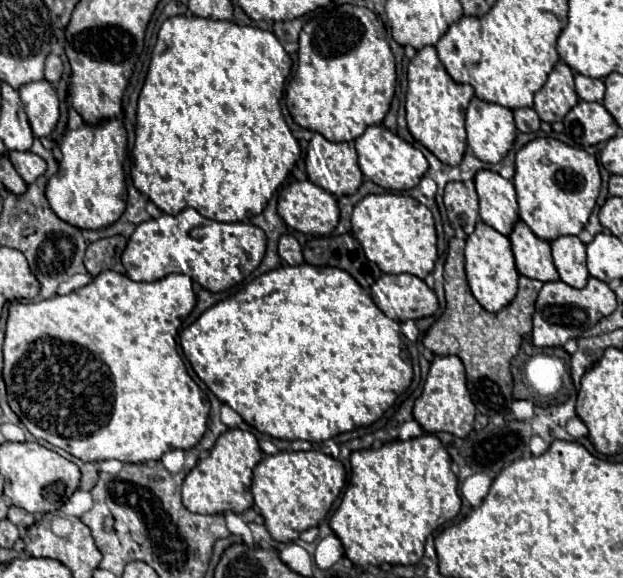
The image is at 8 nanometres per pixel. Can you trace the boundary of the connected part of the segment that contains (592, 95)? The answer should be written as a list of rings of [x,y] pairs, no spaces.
[[[582,74],[574,76],[576,94],[586,102],[602,102],[604,100],[604,82],[596,78],[586,78]]]

